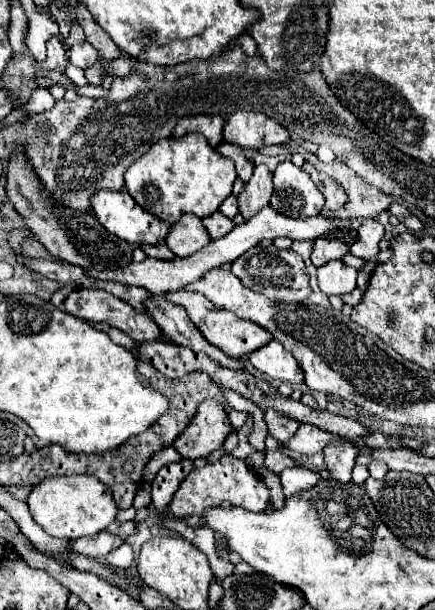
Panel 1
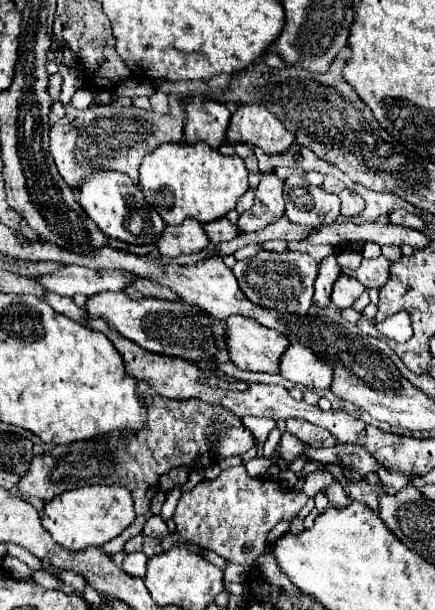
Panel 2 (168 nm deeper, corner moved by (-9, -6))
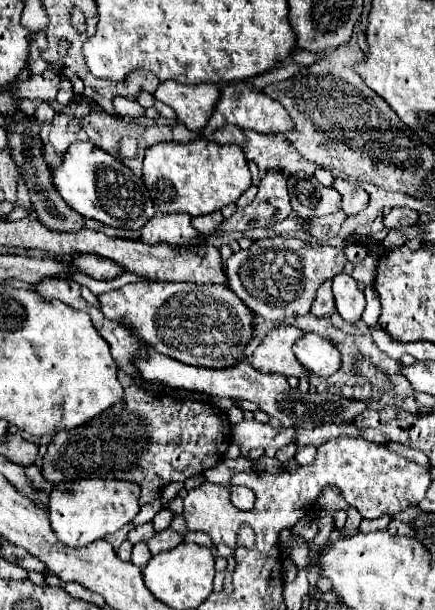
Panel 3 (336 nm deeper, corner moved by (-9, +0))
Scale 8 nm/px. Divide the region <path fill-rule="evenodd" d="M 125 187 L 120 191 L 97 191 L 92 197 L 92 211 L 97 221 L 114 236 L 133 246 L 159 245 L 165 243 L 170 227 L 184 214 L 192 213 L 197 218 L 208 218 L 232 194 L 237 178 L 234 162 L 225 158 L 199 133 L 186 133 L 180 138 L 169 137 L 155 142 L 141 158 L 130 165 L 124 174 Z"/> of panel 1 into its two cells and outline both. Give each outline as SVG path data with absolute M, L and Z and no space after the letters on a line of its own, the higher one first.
M186 133L180 138L169 137L155 142L141 158L130 165L124 174L124 189L136 204L164 220L176 224L184 214L208 218L232 194L237 178L234 162L225 158L199 133Z
M124 188L120 191L97 191L93 195L91 203L97 221L100 221L100 224L111 234L125 240L128 244L141 247L142 245L165 243L171 224L167 224L164 220L144 211Z

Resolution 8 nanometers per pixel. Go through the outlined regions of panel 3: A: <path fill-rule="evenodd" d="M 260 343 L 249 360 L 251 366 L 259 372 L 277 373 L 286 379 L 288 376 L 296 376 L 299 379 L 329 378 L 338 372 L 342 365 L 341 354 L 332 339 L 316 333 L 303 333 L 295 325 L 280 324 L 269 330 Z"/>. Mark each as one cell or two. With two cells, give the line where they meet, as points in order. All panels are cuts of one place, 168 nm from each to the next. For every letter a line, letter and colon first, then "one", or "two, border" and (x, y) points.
A: two, border (304, 333), (292, 344), (292, 352), (309, 376)

